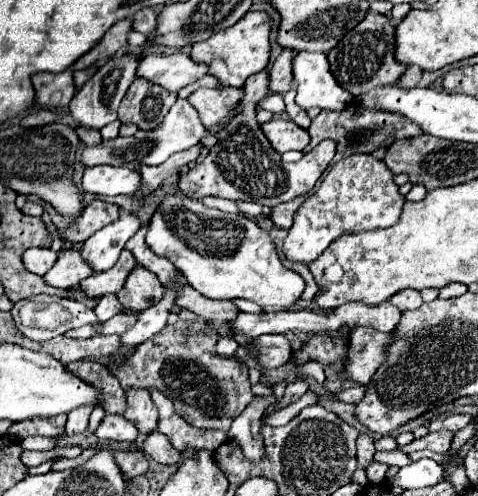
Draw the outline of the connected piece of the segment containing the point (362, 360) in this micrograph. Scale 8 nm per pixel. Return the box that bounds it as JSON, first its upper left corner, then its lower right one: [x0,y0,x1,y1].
[344,328,396,384]

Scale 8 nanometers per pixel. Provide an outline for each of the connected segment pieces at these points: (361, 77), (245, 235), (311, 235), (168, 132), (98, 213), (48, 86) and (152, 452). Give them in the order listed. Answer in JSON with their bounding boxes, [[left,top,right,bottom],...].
[[328,10,406,96],[146,194,306,308],[282,154,406,264],[82,98,208,170],[64,198,120,244],[34,70,76,108],[142,432,182,466]]

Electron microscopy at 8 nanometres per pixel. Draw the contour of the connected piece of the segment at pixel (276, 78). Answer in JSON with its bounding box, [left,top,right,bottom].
[270,50,296,94]

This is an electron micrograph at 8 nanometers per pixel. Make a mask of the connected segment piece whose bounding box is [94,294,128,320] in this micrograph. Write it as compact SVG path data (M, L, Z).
M114 294L102 296L100 302L98 302L98 306L94 308L94 312L96 312L96 316L98 316L100 320L108 320L108 318L112 318L112 316L116 316L116 314L128 314L126 308L120 308L120 304L118 304L118 300L116 300Z

